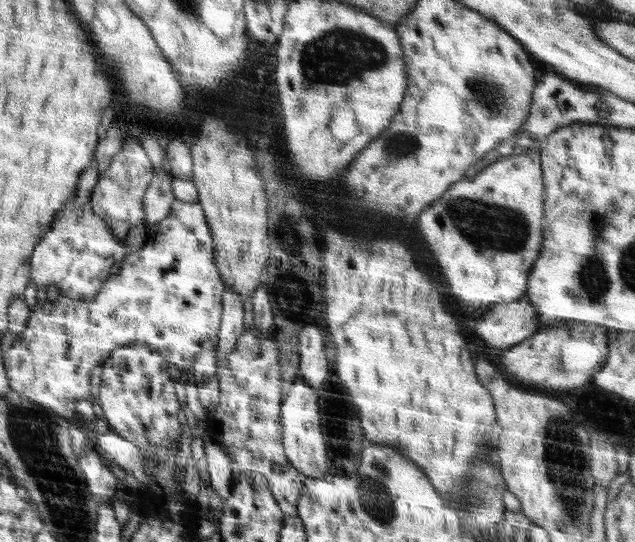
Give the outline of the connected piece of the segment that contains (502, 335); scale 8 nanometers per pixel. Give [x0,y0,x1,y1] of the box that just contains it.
[475,296,539,349]

